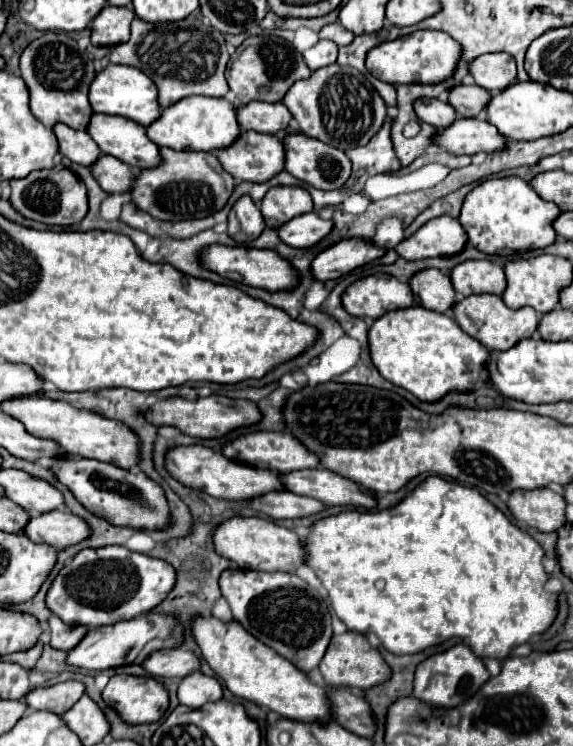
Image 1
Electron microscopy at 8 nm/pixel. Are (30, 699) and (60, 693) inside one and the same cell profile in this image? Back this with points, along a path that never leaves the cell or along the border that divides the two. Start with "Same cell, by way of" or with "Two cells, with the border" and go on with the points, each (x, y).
Same cell, by way of (45, 693)

